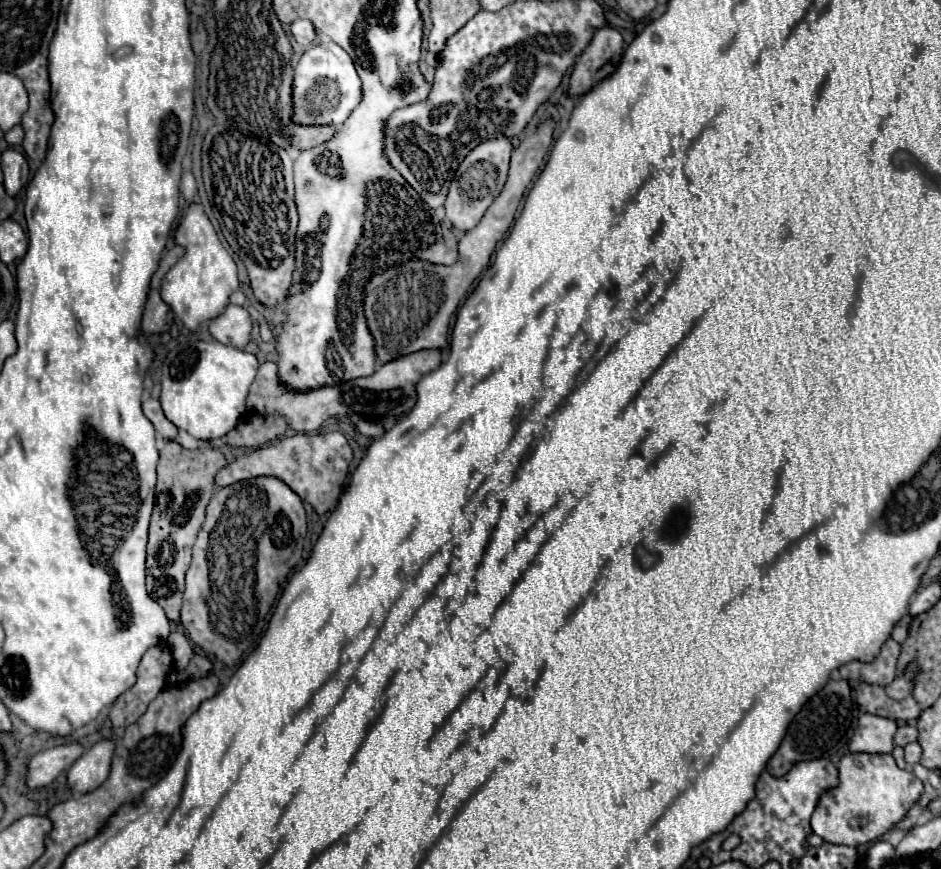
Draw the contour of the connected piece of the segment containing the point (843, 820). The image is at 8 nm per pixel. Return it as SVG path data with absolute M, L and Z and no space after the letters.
M847 754L839 762L839 784L821 794L811 830L831 844L859 846L891 830L921 796L921 780L897 768L891 754Z

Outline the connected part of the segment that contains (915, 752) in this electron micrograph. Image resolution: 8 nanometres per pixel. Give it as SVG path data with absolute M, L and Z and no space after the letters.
M911 742L905 746L905 760L907 764L917 764L921 758L921 746L917 742Z

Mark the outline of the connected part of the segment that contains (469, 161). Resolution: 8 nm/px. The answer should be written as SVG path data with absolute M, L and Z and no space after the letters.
M503 136L503 138L495 138L479 144L459 164L459 170L451 182L451 188L445 200L445 212L457 230L471 230L481 220L481 216L491 206L491 202L499 196L507 180L511 152L513 152L513 144Z

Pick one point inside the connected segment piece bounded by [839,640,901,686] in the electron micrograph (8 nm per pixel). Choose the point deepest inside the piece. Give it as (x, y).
(882, 670)

